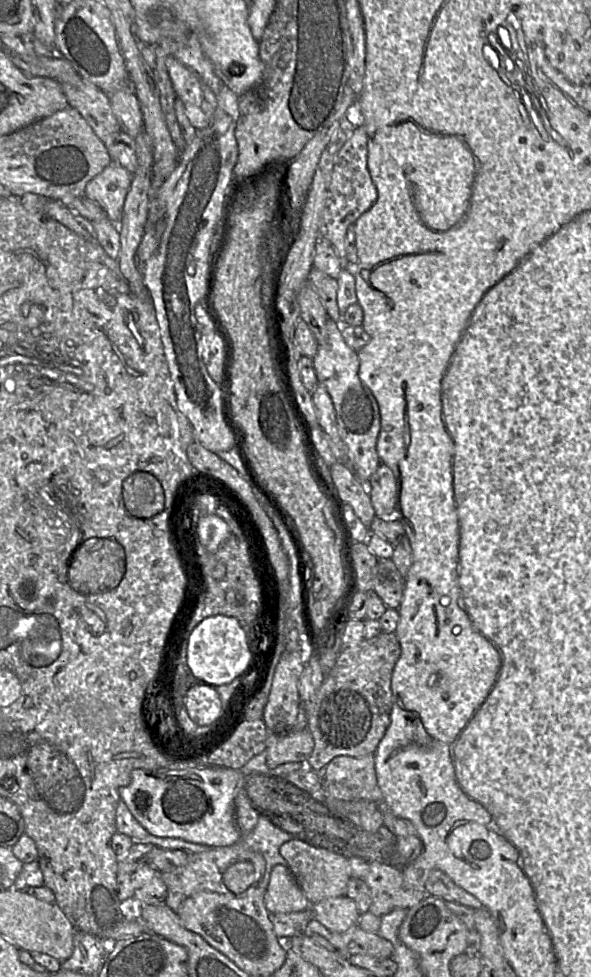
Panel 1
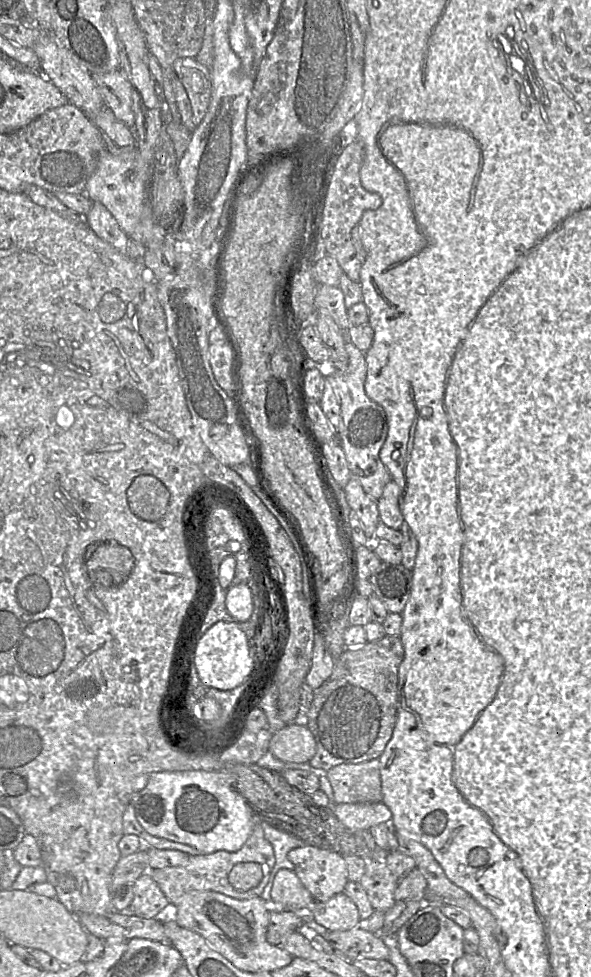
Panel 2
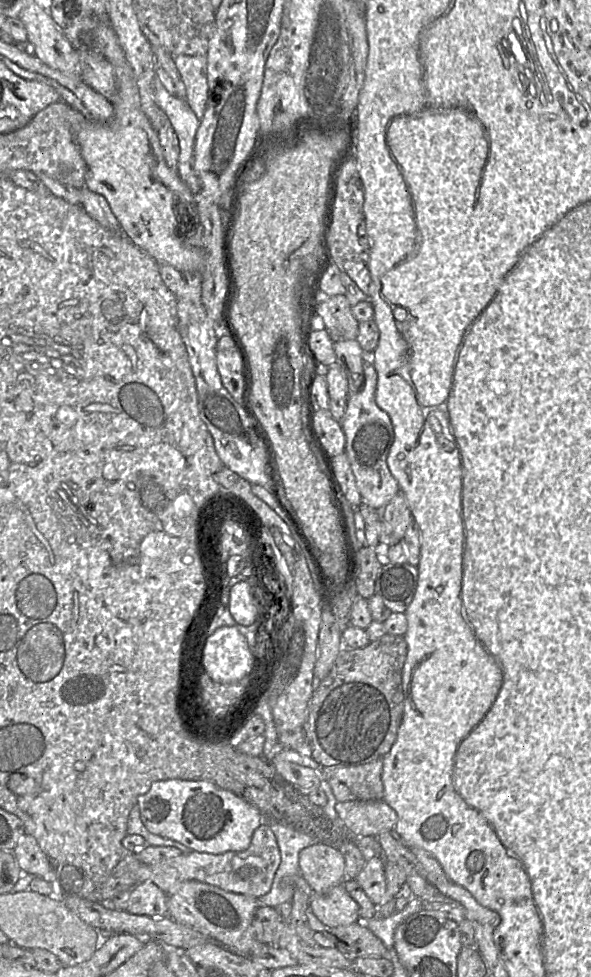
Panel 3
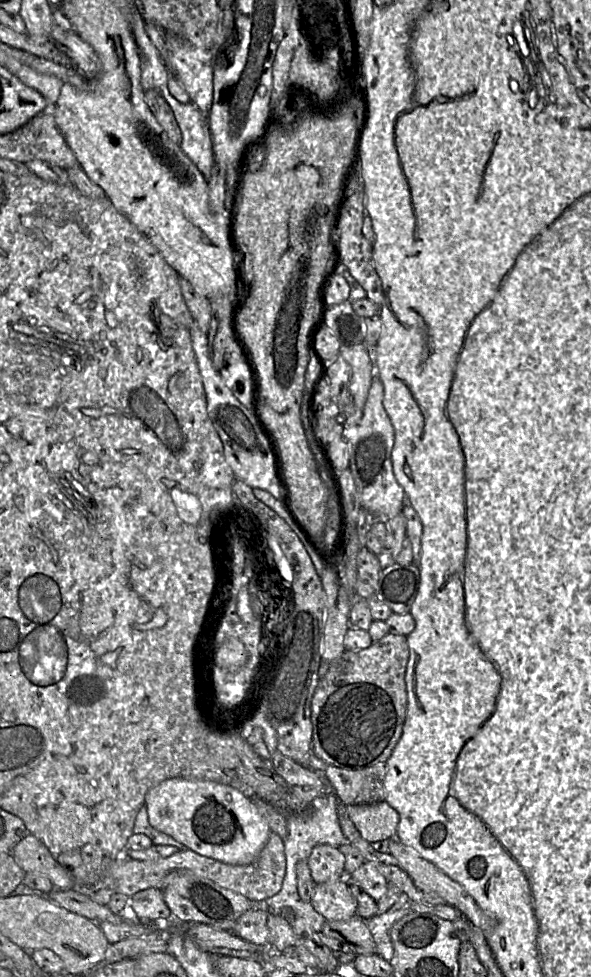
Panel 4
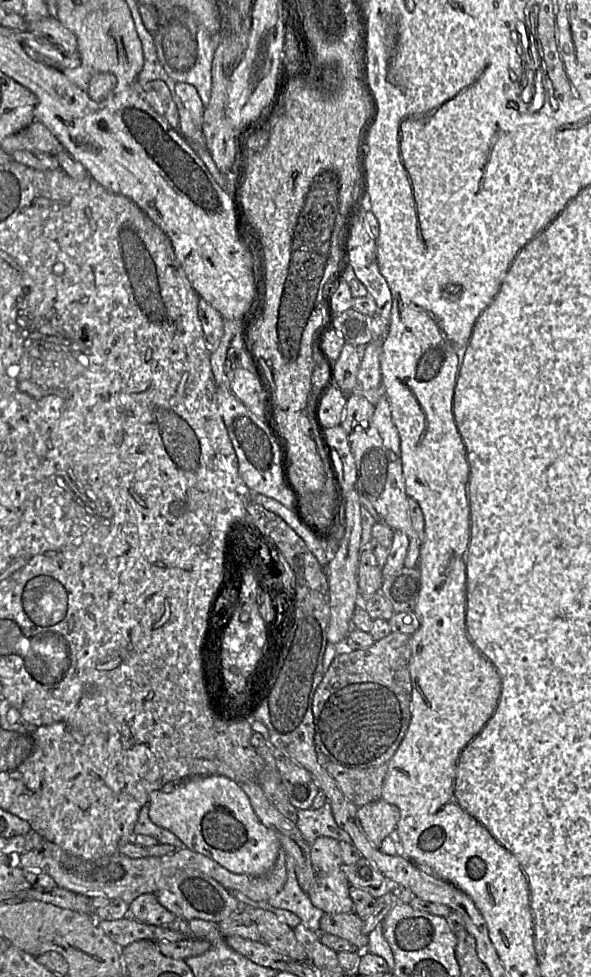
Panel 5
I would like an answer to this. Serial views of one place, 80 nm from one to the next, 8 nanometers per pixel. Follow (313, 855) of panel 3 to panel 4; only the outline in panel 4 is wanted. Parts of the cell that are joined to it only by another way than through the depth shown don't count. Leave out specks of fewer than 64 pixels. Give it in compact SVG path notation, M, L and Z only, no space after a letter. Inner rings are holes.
M328 844L315 846L307 864L315 884L335 881L346 877L345 858L340 850Z

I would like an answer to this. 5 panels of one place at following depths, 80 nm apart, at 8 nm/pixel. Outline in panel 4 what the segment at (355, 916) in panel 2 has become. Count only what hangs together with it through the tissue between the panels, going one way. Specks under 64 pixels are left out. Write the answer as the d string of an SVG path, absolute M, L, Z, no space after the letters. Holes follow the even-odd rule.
M347 878L316 884L310 900L315 911L328 921L347 920L355 916L357 902L348 884Z

